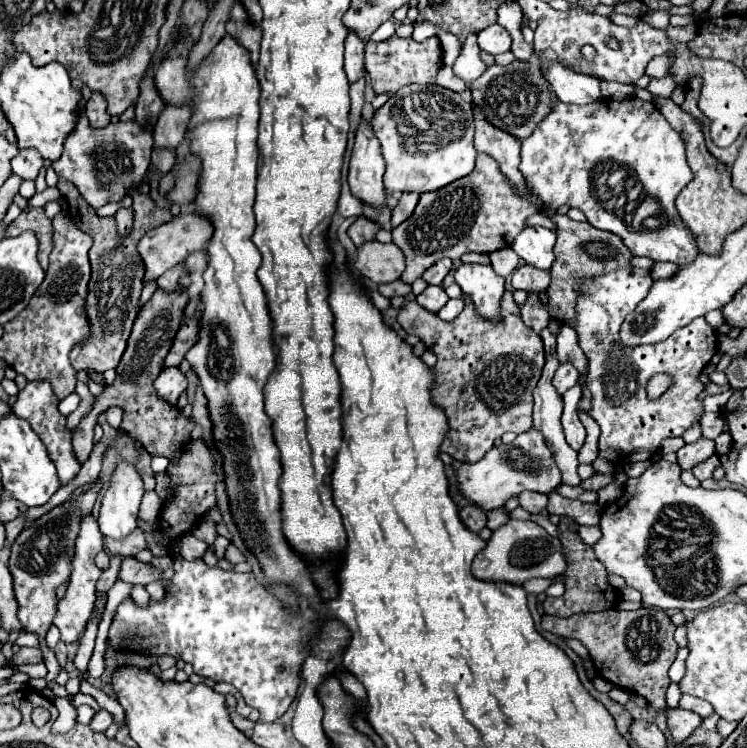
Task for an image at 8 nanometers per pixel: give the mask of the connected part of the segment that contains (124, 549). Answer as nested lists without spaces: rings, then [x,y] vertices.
[[[134,529],[126,539],[116,541],[116,539],[104,539],[104,549],[110,555],[126,555],[126,557],[134,557],[136,553],[140,553],[146,547],[146,537],[140,529]]]

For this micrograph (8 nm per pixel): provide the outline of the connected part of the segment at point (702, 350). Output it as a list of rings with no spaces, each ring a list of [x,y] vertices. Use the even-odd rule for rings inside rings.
[[[626,267],[618,271],[610,271],[606,275],[582,279],[578,287],[578,301],[576,301],[576,317],[570,323],[578,335],[578,345],[582,347],[586,359],[588,359],[588,389],[592,391],[592,419],[600,425],[600,457],[612,461],[616,467],[624,467],[628,463],[636,461],[648,461],[660,447],[660,443],[668,437],[682,437],[686,429],[692,425],[698,425],[704,415],[704,405],[700,399],[702,383],[698,381],[700,371],[710,363],[712,355],[718,351],[718,335],[716,331],[706,323],[704,317],[694,319],[690,325],[678,329],[674,335],[670,335],[662,343],[654,345],[642,345],[642,347],[622,347],[618,343],[618,331],[624,317],[632,311],[632,305],[640,301],[640,293],[648,293],[652,287],[652,277],[648,269],[636,269]],[[656,373],[670,373],[674,375],[674,385],[656,401],[650,401],[646,397],[646,385],[648,379]]]

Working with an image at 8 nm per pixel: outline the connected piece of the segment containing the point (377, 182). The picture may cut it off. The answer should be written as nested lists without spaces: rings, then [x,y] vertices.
[[[364,119],[356,133],[356,143],[350,159],[348,183],[352,195],[374,209],[386,209],[388,203],[382,185],[382,175],[384,159],[380,155],[380,143],[368,127],[368,121]]]

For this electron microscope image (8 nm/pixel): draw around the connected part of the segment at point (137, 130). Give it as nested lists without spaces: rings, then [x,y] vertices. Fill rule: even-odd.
[[[82,115],[72,135],[64,143],[64,153],[58,161],[52,163],[52,169],[58,177],[68,179],[76,185],[80,195],[98,209],[106,203],[120,201],[126,195],[126,189],[140,183],[150,165],[152,153],[152,127],[138,125],[136,121],[110,123],[102,129],[90,127],[88,119]]]

